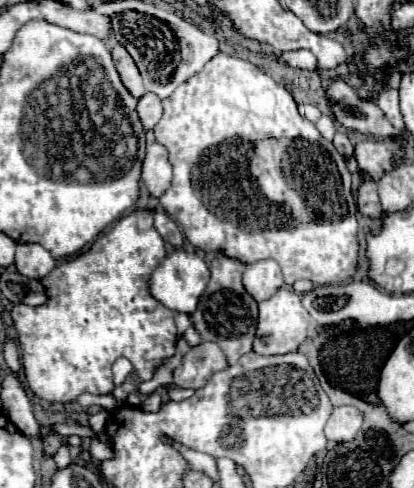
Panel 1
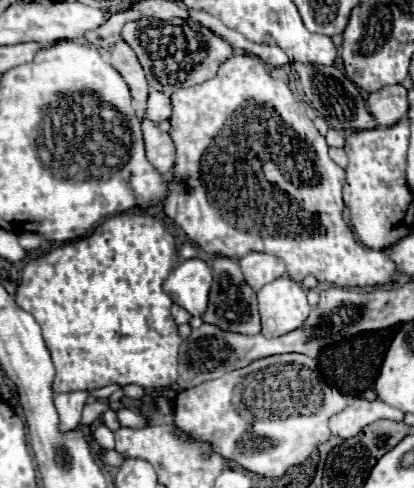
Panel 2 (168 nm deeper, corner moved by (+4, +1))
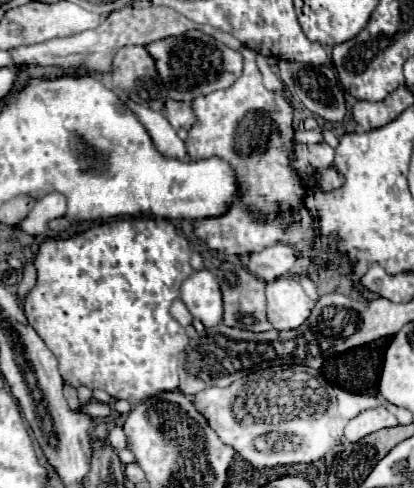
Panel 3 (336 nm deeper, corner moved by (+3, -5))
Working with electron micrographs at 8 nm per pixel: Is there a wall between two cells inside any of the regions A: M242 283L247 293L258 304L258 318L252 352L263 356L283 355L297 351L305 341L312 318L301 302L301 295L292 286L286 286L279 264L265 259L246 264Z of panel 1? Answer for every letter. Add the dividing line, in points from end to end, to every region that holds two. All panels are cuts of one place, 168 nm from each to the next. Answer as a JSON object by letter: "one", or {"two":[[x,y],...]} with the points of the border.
{"A":{"two":[[285,286],[281,286],[271,296],[257,303]]}}

